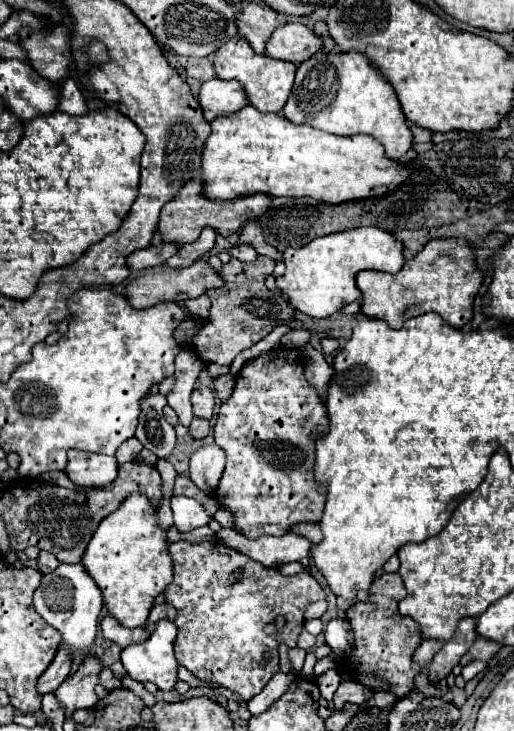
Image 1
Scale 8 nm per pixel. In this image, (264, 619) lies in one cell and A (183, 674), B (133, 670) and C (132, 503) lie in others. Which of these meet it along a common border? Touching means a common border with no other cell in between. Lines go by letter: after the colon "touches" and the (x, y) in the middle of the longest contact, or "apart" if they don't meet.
A: touches (193, 674)
B: touches (173, 642)
C: touches (172, 568)

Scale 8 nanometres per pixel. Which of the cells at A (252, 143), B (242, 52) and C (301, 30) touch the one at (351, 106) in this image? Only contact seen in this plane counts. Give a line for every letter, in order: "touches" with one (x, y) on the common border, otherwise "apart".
A: touches (343, 135)
B: touches (291, 88)
C: touches (309, 57)

